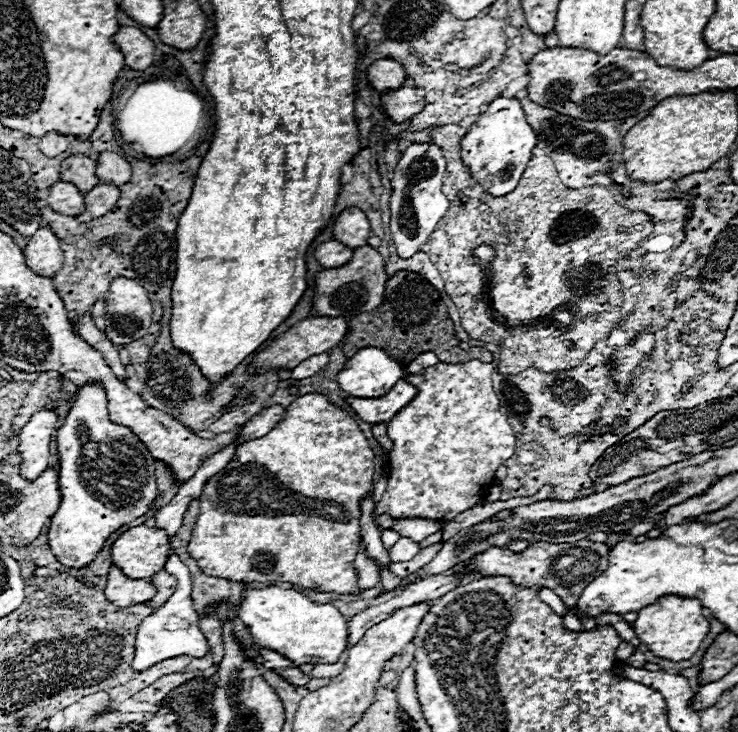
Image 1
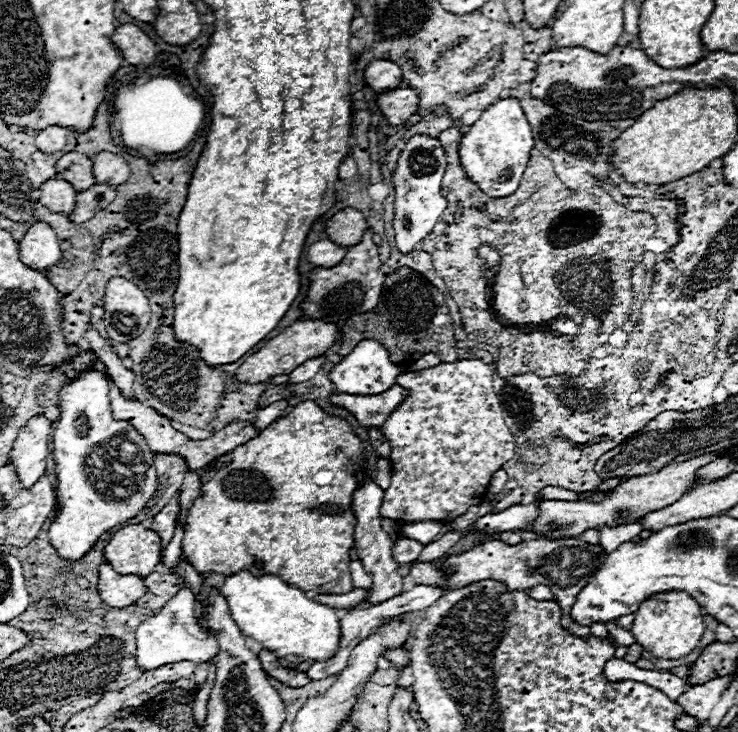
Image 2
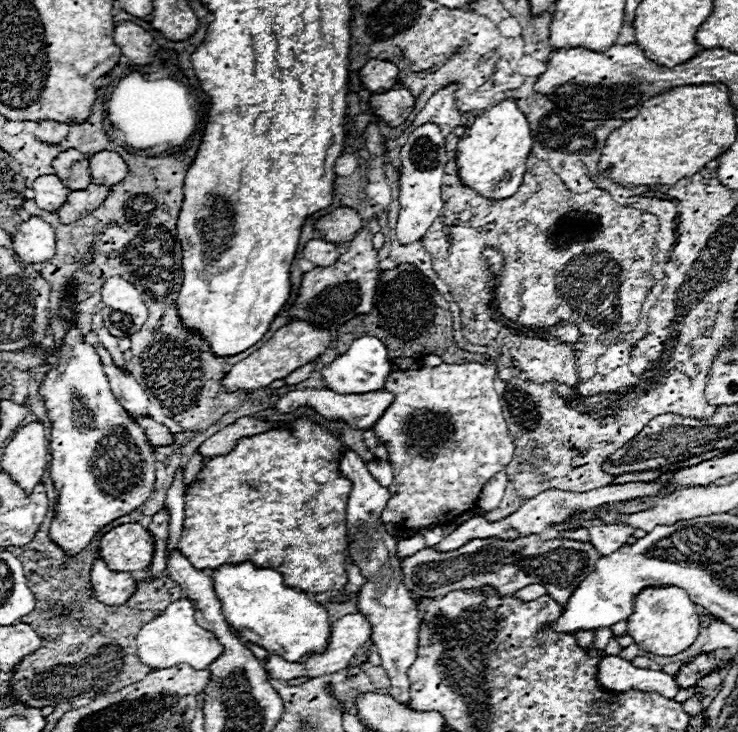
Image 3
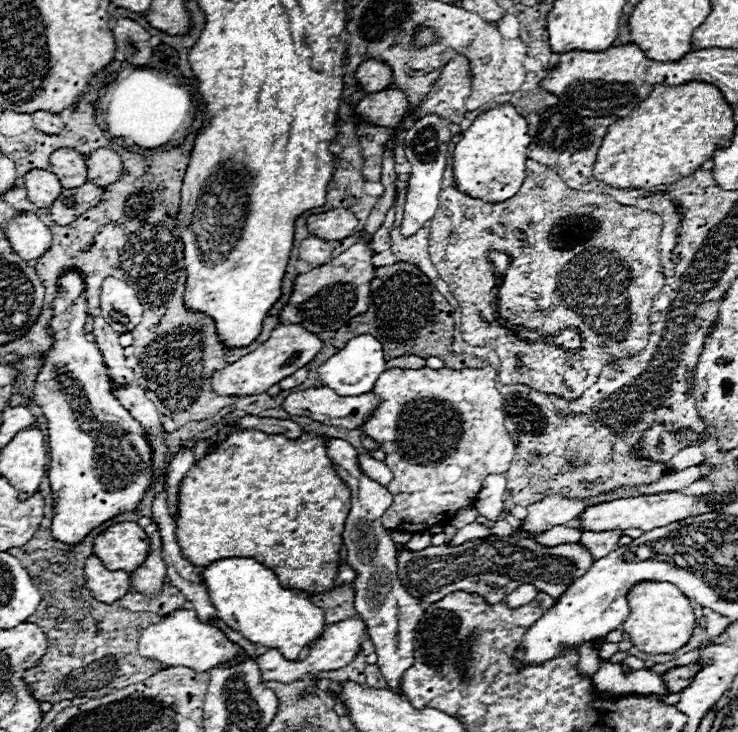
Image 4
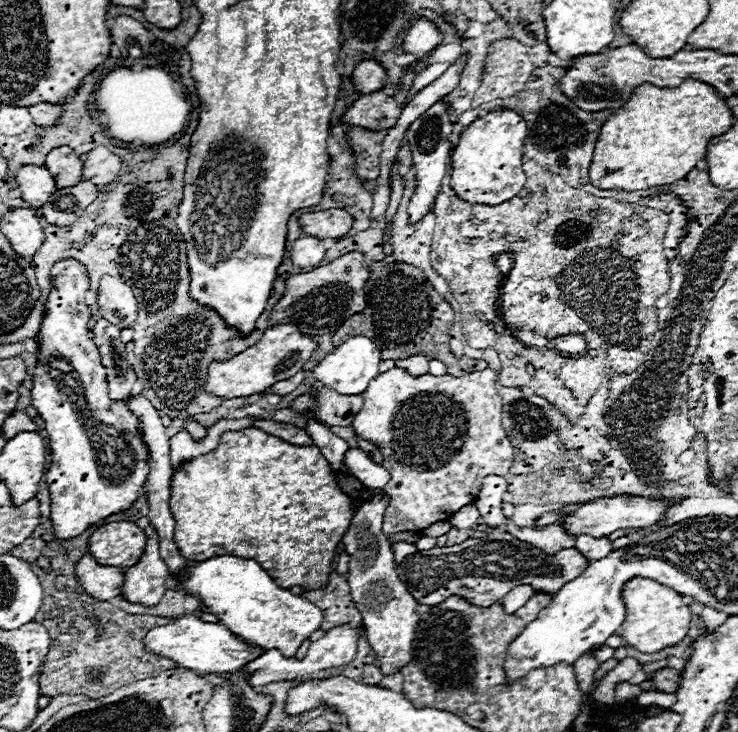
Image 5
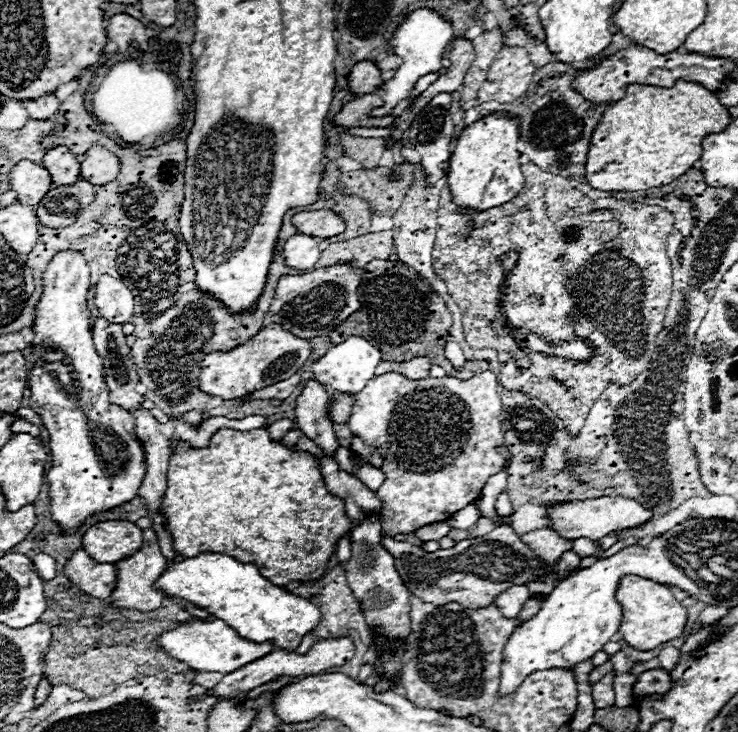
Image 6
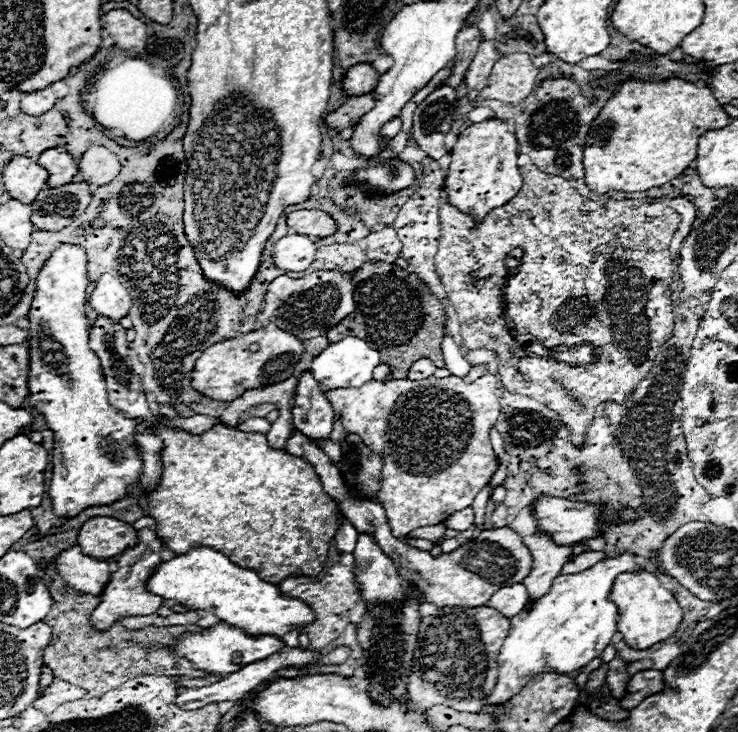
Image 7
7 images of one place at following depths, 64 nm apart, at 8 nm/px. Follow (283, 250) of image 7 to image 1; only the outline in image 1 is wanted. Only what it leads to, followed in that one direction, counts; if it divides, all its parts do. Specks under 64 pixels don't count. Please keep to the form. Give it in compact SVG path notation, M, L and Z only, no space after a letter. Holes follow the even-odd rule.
M338 240L322 242L314 248L314 258L324 268L338 268L338 266L346 264L350 260L350 256L352 256L352 248L340 244Z

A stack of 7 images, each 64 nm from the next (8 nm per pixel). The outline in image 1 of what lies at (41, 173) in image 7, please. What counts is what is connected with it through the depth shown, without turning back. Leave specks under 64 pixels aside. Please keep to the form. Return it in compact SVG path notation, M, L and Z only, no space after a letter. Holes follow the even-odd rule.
M56 182L50 186L50 194L46 198L48 206L66 216L76 216L84 210L84 194L70 182Z

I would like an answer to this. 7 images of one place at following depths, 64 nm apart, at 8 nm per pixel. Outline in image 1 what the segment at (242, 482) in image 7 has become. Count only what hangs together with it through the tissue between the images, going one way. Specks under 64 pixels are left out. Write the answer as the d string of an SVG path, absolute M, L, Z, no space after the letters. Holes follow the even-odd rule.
M306 394L300 396L294 404L286 408L286 416L262 438L248 440L236 448L236 456L222 468L214 478L210 478L202 490L200 498L200 514L196 518L190 542L188 542L188 554L198 562L204 574L226 578L226 580L248 580L248 582L288 582L296 584L300 588L316 588L316 592L360 592L356 572L352 568L352 562L360 550L360 506L358 502L372 490L372 478L374 478L374 450L370 448L368 440L364 438L358 424L340 408L330 404L320 394Z

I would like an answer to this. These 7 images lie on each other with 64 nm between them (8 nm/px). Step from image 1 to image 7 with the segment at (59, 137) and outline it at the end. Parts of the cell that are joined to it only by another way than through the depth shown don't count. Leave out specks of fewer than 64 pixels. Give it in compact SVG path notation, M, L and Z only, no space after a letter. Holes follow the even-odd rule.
M48 86L40 92L30 92L30 94L24 92L22 94L22 110L32 116L40 116L40 114L48 112L54 104L56 104L56 96L54 96L52 86Z

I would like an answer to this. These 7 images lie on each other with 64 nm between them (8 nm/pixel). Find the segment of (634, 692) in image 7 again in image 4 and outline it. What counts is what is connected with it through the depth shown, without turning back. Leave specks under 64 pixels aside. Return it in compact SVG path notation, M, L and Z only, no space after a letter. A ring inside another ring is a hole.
M692 662L692 664L688 664L688 666L680 666L680 668L672 668L672 670L668 670L668 672L664 672L662 674L662 680L664 680L664 684L666 684L666 688L674 694L674 692L680 692L688 682L690 682L690 678L696 674L696 664Z

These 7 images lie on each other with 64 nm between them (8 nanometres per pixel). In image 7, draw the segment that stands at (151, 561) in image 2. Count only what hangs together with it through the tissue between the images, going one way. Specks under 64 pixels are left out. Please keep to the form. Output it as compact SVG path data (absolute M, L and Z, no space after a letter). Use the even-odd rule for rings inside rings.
M108 516L88 518L78 532L78 546L92 558L112 558L136 544L136 530Z

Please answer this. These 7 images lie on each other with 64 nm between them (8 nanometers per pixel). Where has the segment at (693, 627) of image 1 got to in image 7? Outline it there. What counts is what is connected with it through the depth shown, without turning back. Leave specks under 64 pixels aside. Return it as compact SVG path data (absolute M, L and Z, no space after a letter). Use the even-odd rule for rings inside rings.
M646 570L624 572L616 576L616 584L612 586L612 602L620 608L618 632L622 632L624 642L636 650L646 650L656 642L670 638L682 622L682 608L672 592L666 590L660 580Z

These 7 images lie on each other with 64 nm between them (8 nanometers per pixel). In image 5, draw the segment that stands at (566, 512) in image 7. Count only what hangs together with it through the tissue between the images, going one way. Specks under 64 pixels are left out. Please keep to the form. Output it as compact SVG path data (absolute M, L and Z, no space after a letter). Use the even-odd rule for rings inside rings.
M614 496L614 498L600 498L596 502L588 502L582 504L578 510L568 512L562 520L562 528L572 534L572 536L580 536L580 534L588 534L594 538L602 538L612 534L614 530L638 530L638 528L646 528L656 524L664 514L666 514L668 506L660 500L644 500L640 496Z

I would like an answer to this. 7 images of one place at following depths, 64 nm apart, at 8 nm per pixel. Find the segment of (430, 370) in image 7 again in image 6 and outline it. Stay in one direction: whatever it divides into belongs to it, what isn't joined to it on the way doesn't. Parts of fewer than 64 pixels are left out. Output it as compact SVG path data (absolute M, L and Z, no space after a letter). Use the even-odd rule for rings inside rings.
M414 358L410 362L388 362L381 361L375 370L375 376L380 376L389 372L404 374L410 380L420 380L430 374L432 362L428 358Z

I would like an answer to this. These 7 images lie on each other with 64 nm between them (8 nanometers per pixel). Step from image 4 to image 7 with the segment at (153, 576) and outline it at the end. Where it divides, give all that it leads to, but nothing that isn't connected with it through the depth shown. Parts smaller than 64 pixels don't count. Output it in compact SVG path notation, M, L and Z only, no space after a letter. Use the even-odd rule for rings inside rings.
M150 528L138 530L138 544L132 548L126 548L120 554L116 570L110 574L110 580L108 580L104 592L98 596L100 604L90 614L90 624L94 630L98 630L98 632L108 630L116 620L126 618L126 616L150 616L162 606L162 598L146 592L146 588L144 588L148 576L162 560L160 552L162 552L162 542L154 534L154 530L150 530Z

